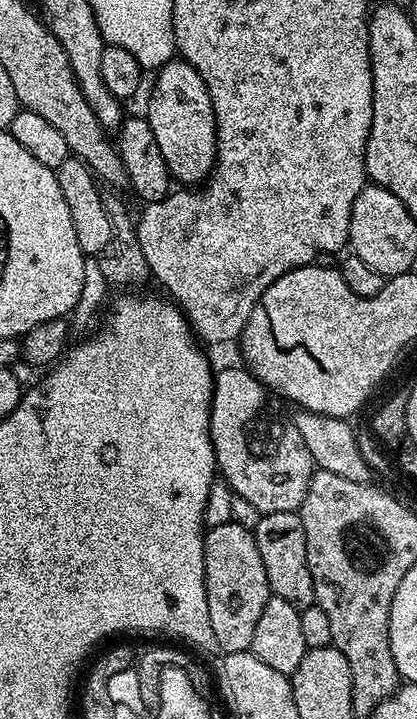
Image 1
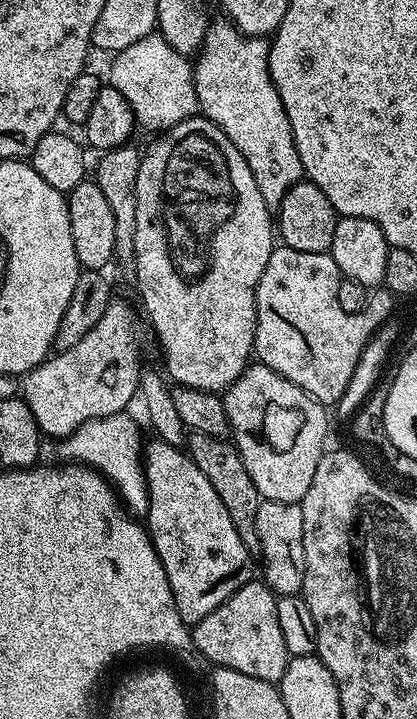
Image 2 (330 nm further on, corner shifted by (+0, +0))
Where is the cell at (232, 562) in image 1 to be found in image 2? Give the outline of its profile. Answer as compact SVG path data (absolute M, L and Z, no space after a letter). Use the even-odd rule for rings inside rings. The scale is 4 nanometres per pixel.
M152 438L152 441L147 441L142 455L144 477L148 483L148 537L166 570L178 614L185 624L195 626L202 618L206 618L206 614L218 610L218 606L222 606L222 602L226 602L230 594L234 594L242 585L253 579L253 553L242 542L242 538L238 538L238 530L234 530L234 522L230 522L230 514L226 514L222 498L218 498L214 486L210 486L210 478L206 478L202 470L198 470L198 466L183 447Z

